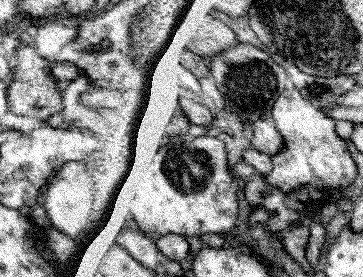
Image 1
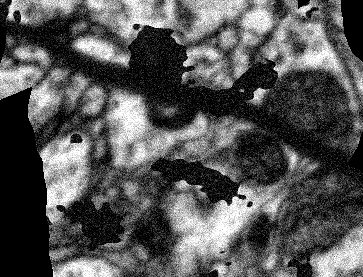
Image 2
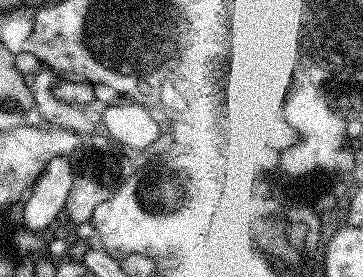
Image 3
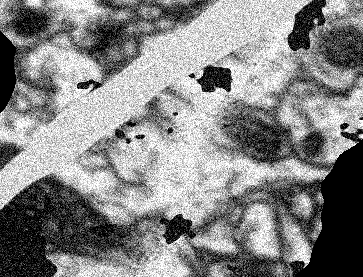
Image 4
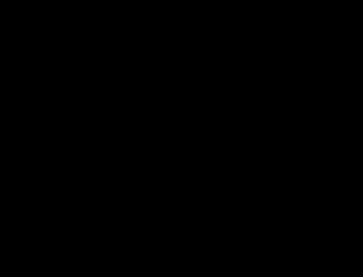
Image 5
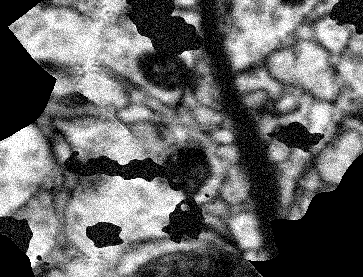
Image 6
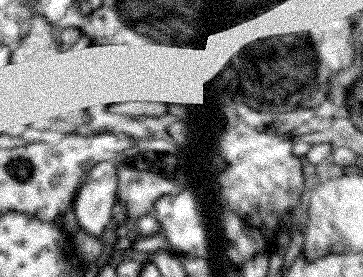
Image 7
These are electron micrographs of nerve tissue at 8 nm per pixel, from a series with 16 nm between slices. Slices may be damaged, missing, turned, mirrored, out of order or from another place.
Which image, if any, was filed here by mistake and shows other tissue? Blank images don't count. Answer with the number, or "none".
4

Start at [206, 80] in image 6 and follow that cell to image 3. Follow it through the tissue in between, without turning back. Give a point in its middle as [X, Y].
[163, 145]

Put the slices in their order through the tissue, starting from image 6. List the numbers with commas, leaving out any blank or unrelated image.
6, 7, 1, 2, 3

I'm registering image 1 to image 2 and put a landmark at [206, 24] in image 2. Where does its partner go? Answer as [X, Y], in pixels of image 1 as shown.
[46, 88]

